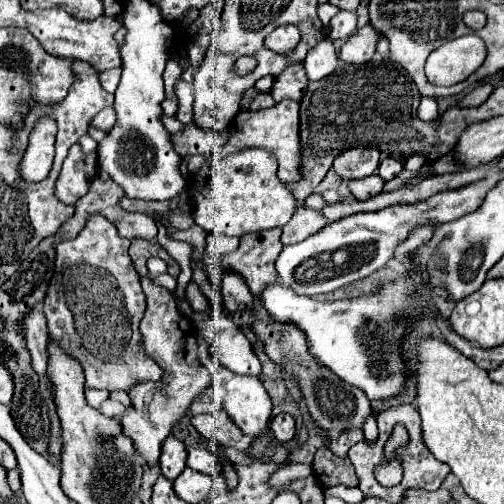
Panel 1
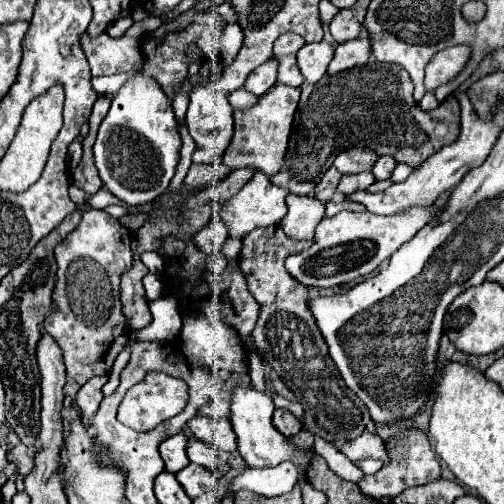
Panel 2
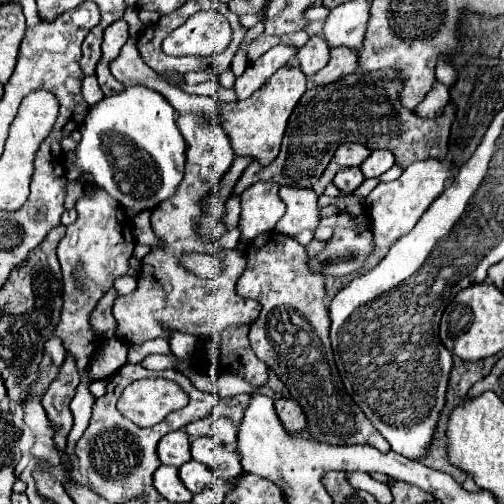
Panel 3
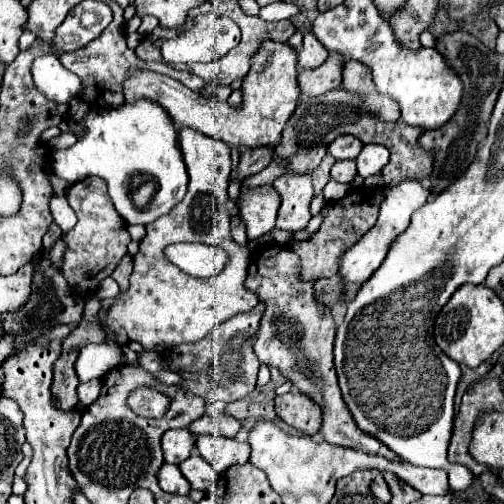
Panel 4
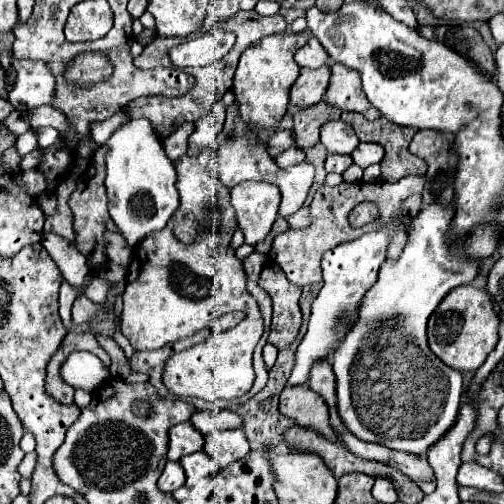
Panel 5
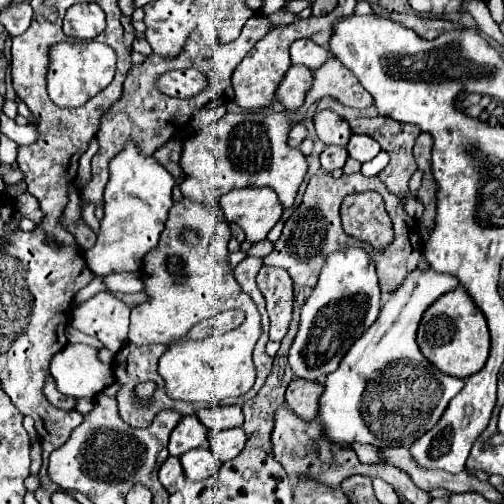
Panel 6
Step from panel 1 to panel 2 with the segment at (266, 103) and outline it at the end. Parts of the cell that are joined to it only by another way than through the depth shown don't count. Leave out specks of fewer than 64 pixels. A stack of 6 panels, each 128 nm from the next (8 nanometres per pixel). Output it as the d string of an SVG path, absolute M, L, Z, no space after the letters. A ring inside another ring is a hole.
M240 88L240 90L236 90L236 92L230 94L230 104L234 108L250 108L256 102L258 102L258 96L252 94L252 92L248 92L246 88Z

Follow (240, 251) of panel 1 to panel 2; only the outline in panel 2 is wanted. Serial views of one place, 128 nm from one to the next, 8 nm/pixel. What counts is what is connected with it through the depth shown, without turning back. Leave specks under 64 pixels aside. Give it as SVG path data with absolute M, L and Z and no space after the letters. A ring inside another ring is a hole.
M280 226L256 228L243 239L240 264L242 260L246 262L248 289L260 304L252 338L264 362L278 372L282 382L304 406L304 430L318 434L324 440L346 442L354 440L362 432L376 432L376 428L366 404L346 388L336 366L332 364L328 346L324 344L324 338L308 310L308 288L298 284L284 268L286 256L308 248L308 244L310 242L288 238Z

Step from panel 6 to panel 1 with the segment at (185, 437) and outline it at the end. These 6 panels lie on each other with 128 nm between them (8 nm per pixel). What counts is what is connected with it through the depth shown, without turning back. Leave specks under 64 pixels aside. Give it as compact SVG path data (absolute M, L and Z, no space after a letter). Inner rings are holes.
M166 438L160 454L160 468L168 480L174 480L186 468L186 446L176 438Z

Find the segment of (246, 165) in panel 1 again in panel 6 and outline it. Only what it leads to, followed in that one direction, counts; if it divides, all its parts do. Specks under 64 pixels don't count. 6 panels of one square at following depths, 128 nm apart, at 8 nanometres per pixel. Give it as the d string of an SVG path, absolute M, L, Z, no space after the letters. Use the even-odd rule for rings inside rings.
M242 188L242 190L232 190L220 198L220 206L224 210L224 216L228 222L240 224L240 228L246 234L246 240L250 244L260 242L266 238L266 234L272 230L272 226L280 220L284 208L278 204L278 196L272 188Z

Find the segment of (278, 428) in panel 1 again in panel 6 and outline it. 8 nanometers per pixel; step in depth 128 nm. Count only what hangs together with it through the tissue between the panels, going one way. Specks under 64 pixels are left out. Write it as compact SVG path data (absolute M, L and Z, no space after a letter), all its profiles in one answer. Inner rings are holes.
M296 378L286 388L286 404L302 420L314 420L318 418L318 400L322 392L324 388L318 382ZM352 444L352 448L354 448L354 452L358 454L358 458L362 460L362 462L382 462L382 460L378 460L380 458L380 454L376 452L376 448L374 446L362 446L362 444Z

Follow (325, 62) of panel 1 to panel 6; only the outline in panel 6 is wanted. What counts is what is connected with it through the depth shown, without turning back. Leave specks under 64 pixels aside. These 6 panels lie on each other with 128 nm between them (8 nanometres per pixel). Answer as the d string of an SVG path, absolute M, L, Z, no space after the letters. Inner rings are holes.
M296 40L290 48L290 56L292 56L292 64L302 64L310 70L316 70L328 60L330 52L328 52L328 48L316 44L312 40Z

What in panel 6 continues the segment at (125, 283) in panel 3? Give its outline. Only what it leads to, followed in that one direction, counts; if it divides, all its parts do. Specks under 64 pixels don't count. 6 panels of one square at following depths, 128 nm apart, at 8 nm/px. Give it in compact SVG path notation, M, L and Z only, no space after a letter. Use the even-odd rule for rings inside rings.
M102 292L72 310L70 324L80 332L98 338L114 354L128 342L130 308L116 296Z

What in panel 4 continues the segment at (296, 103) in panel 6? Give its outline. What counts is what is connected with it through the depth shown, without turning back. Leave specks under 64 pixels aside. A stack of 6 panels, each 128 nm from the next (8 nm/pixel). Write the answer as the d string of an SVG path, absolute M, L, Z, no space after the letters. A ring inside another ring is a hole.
M330 54L326 58L326 62L322 66L318 66L316 70L302 70L298 74L302 96L314 98L314 96L322 96L322 94L338 88L340 80L342 80L344 62L346 60L342 56Z

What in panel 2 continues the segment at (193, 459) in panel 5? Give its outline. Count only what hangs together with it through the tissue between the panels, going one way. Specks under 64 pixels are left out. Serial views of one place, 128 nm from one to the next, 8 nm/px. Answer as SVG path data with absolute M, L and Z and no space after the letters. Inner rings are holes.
M188 464L186 468L182 468L176 474L176 480L180 482L184 492L192 500L208 490L216 490L216 486L218 486L218 480L212 476L212 472L208 472L206 468L200 468L196 464Z

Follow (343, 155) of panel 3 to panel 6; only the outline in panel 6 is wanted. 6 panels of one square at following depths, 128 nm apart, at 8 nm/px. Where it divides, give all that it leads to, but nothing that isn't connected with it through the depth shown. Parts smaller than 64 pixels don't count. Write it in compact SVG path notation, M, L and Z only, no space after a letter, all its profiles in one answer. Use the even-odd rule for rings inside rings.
M332 110L316 112L314 128L316 128L318 138L326 146L346 146L350 136L352 136L348 122L342 120L340 116L336 116L336 112L332 112Z

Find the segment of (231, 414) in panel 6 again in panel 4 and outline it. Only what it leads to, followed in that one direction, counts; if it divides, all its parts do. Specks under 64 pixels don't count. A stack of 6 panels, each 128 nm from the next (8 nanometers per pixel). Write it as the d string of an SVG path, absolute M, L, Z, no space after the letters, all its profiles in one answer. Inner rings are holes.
M218 414L218 416L202 416L198 418L196 422L192 422L188 426L188 430L194 434L194 436L200 436L200 434L212 434L212 436L226 436L226 438L234 438L236 432L240 430L240 422L232 416L226 416L226 414Z

